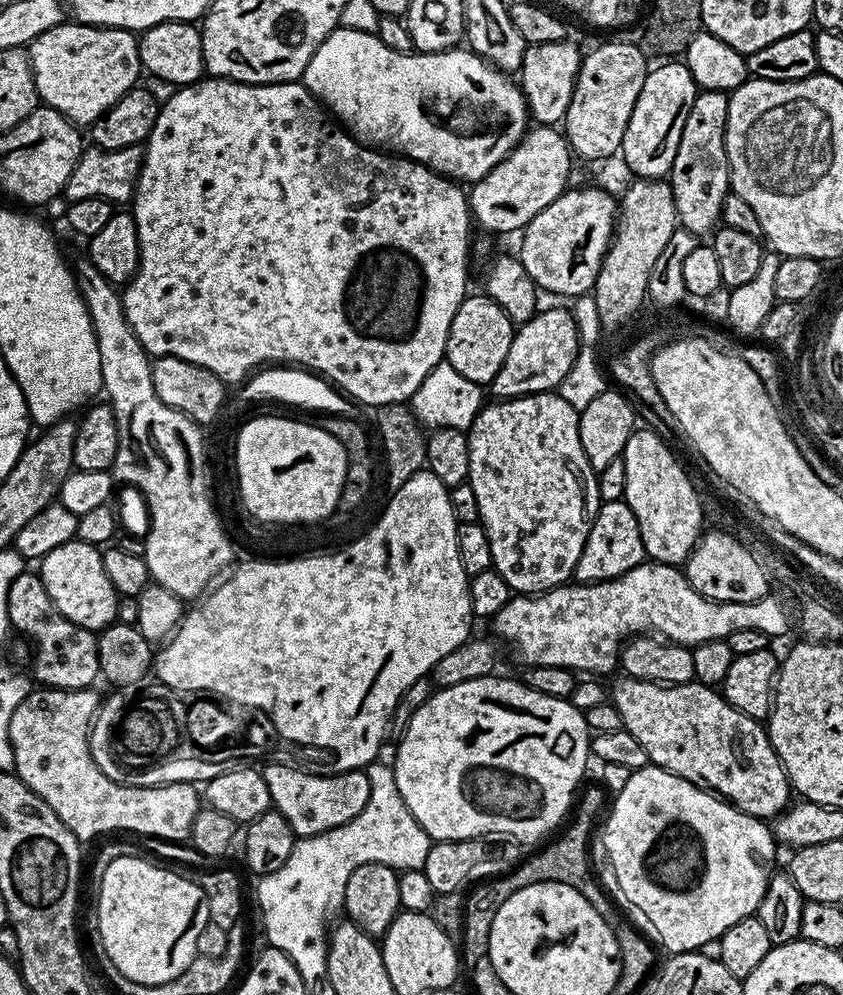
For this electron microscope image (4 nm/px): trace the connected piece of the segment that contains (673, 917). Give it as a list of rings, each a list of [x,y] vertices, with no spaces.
[[[655,766],[635,769],[629,781],[626,782],[626,786],[622,787],[620,792],[615,793],[614,799],[616,801],[613,802],[612,809],[608,812],[608,821],[604,824],[604,852],[608,855],[609,862],[612,863],[612,872],[616,875],[616,884],[620,887],[625,902],[634,911],[644,915],[645,922],[656,931],[657,938],[669,948],[667,950],[669,953],[695,952],[706,942],[719,940],[720,935],[730,930],[730,926],[734,926],[734,922],[753,915],[759,909],[768,889],[768,882],[774,875],[772,859],[776,856],[776,848],[778,849],[773,829],[765,821],[740,812],[720,797],[704,792],[698,786],[678,778],[673,772],[667,772],[664,768]]]

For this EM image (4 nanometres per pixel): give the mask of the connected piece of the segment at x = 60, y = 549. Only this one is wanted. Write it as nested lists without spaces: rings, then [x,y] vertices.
[[[77,538],[50,550],[39,564],[38,575],[46,586],[46,594],[50,594],[54,606],[58,606],[60,613],[70,618],[70,622],[99,633],[100,629],[117,619],[118,597],[106,574],[104,557],[97,545]]]

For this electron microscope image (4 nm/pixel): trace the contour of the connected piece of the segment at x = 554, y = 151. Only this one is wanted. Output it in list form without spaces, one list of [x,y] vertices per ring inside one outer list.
[[[532,126],[524,139],[490,174],[475,181],[470,188],[470,212],[482,227],[490,232],[519,233],[550,202],[554,202],[569,187],[568,171],[573,153],[563,133],[552,126]]]

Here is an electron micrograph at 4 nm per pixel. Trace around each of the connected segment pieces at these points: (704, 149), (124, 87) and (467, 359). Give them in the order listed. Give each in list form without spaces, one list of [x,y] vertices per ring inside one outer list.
[[[697,91],[694,106],[686,114],[686,126],[682,126],[682,138],[678,142],[678,154],[674,154],[670,183],[676,207],[679,227],[688,232],[711,233],[721,223],[720,211],[724,199],[730,195],[728,159],[724,149],[726,118],[728,117],[726,92]]]
[[[65,22],[38,34],[26,51],[41,101],[77,126],[93,124],[142,76],[138,36],[127,28]]]
[[[487,294],[472,295],[465,295],[464,301],[458,306],[458,314],[454,314],[454,322],[450,322],[444,354],[446,363],[454,366],[462,378],[470,378],[470,382],[488,386],[494,374],[502,370],[502,362],[506,362],[506,350],[510,350],[514,325]]]

